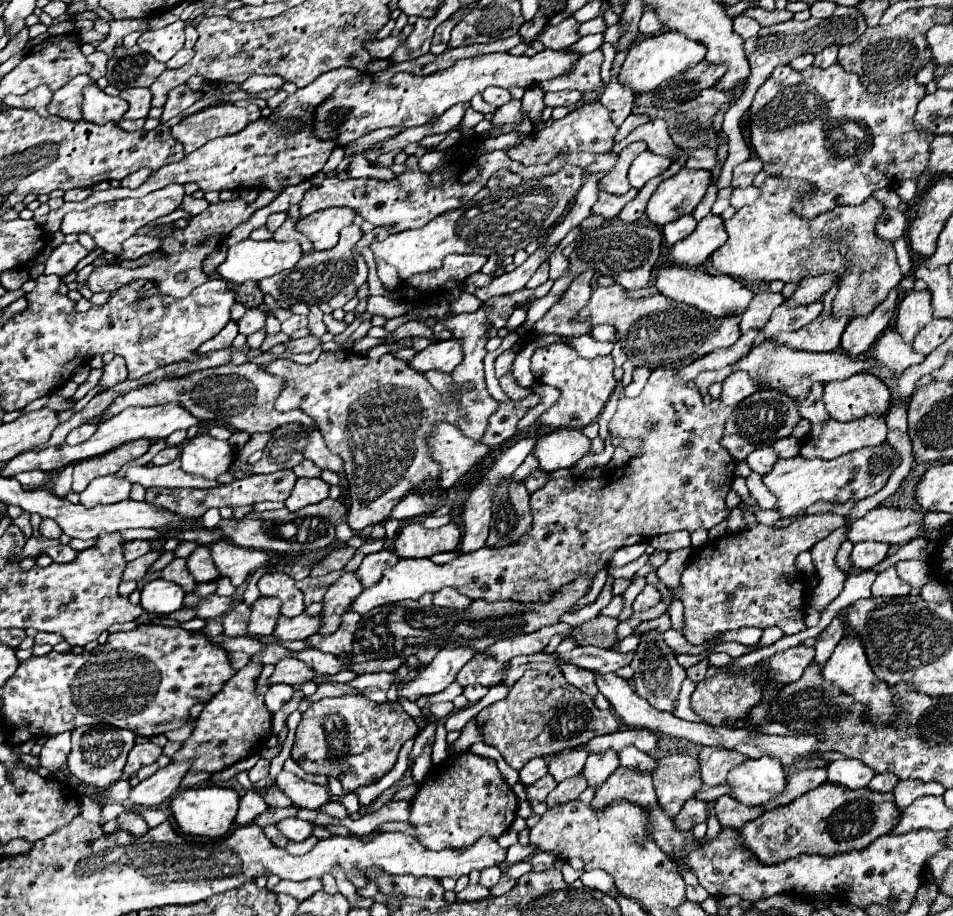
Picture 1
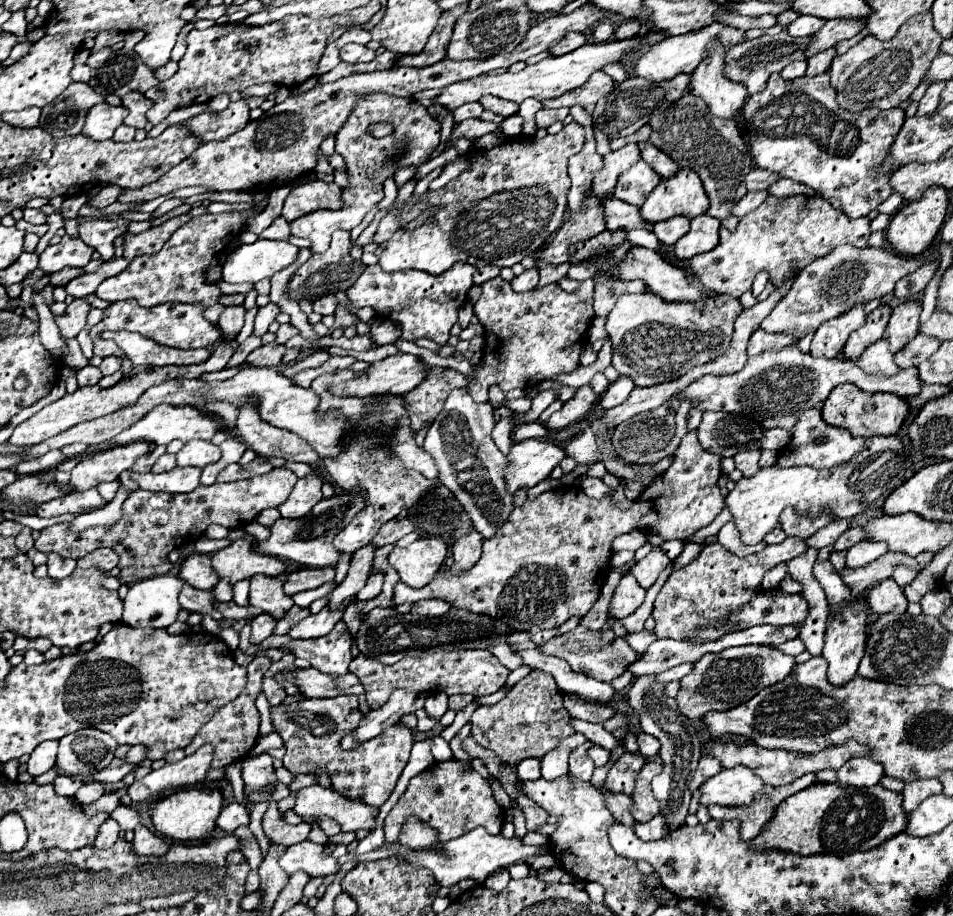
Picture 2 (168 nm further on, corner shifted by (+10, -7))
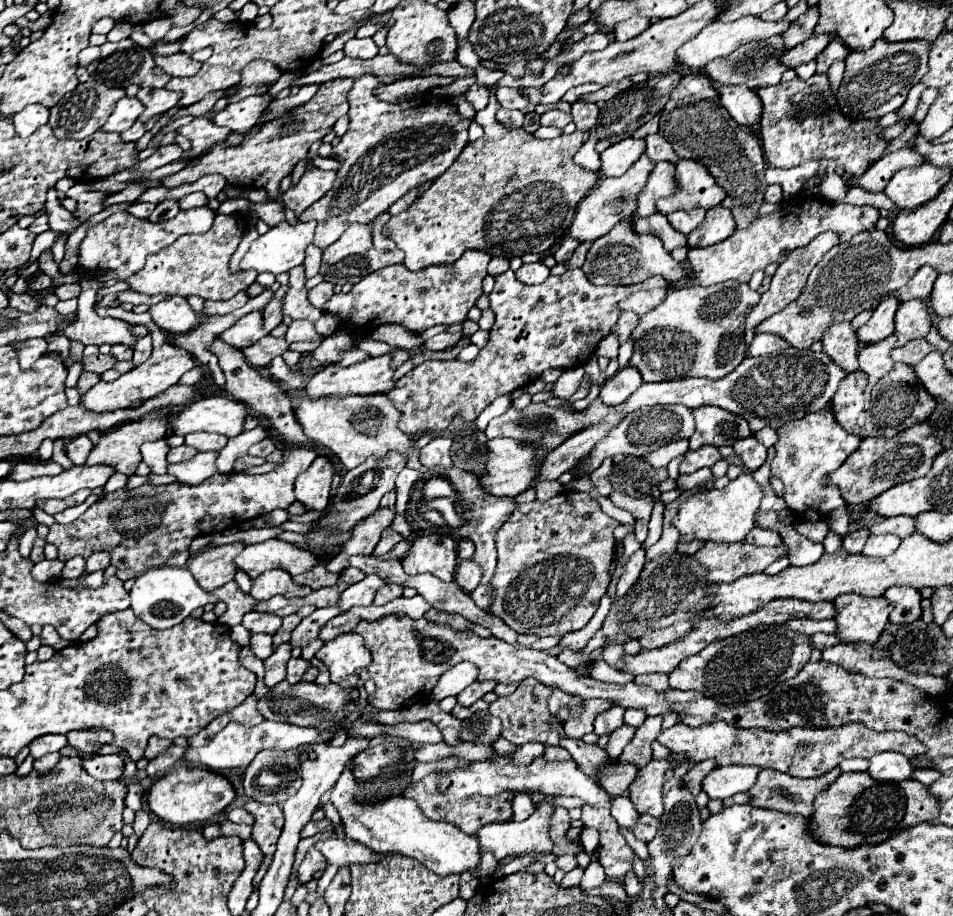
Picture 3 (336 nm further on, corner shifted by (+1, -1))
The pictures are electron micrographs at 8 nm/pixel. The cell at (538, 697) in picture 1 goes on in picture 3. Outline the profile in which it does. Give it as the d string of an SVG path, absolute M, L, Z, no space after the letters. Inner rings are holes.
M537 680L521 682L513 694L509 694L505 698L497 698L493 704L489 704L489 714L501 718L501 722L503 722L501 736L507 738L511 744L541 742L545 746L553 746L553 744L559 744L561 734L549 724L549 720L551 720L551 712L547 706L549 696L551 696L551 688L547 688L545 684L541 684Z

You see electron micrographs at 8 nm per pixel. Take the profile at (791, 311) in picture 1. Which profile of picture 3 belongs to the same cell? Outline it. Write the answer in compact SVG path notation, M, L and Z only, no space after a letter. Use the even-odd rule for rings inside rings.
M757 334L747 350L747 354L751 356L765 356L765 354L771 354L771 352L777 352L777 350L785 350L789 348L789 342L783 340L781 336L777 334Z

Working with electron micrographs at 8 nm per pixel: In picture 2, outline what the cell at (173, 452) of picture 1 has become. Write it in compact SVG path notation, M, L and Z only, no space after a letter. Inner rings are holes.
M164 454L156 460L156 464L152 466L152 472L166 472L166 470L172 470L176 466L176 456L174 454Z

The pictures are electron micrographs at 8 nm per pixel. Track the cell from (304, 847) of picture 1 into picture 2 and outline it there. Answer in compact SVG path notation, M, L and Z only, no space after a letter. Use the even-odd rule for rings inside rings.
M308 840L290 846L286 854L280 858L280 866L288 874L292 874L294 870L306 870L312 878L340 872L338 860L330 854L324 854L324 846L312 844Z

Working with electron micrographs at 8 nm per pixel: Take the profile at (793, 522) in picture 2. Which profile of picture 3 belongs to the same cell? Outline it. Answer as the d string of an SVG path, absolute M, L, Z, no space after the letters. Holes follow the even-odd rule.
M827 408L805 414L805 418L789 422L777 432L779 432L779 442L775 444L777 456L771 462L771 476L781 478L781 482L785 484L783 500L787 508L807 520L817 520L845 506L839 488L831 486L825 480L825 474L837 470L859 448L861 438L841 428L839 422L833 418L833 412ZM807 512L819 512L819 514L807 514Z

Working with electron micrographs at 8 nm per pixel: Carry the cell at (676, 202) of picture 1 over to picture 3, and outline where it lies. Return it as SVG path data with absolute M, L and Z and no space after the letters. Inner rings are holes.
M679 160L675 170L677 192L669 198L657 200L657 210L661 214L671 214L675 210L693 210L693 208L715 208L723 202L725 192L715 184L705 166L695 160Z

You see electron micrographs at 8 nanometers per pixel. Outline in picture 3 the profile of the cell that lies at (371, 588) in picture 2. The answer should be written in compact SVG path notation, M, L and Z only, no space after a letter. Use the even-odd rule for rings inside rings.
M383 584L383 586L375 592L375 600L373 600L373 604L377 604L377 606L387 604L387 602L399 598L401 592L403 592L403 586L399 586L399 584Z

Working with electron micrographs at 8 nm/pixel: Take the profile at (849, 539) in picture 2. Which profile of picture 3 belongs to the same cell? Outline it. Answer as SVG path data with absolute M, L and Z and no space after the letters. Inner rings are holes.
M893 516L893 518L885 518L879 524L873 524L869 528L869 534L895 534L899 538L905 538L909 534L913 534L913 518L911 516Z

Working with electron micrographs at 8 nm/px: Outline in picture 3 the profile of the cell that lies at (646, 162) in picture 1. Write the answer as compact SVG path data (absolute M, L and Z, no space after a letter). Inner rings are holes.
M657 162L649 174L647 184L637 196L637 214L647 216L657 212L655 202L675 192L675 164L671 162Z

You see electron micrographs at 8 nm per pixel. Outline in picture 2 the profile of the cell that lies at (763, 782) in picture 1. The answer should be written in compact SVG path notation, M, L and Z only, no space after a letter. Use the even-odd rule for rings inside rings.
M746 766L722 770L700 786L700 804L722 806L748 806L754 794L762 790L762 780Z

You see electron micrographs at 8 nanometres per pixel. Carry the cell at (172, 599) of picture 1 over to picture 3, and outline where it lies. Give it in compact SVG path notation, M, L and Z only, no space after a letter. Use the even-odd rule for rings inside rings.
M163 566L159 570L147 570L147 574L141 574L135 580L129 594L131 594L131 610L135 612L135 616L139 616L149 626L161 630L183 622L195 608L216 604L219 601L197 586L197 580L191 576L187 568L169 568L169 566Z

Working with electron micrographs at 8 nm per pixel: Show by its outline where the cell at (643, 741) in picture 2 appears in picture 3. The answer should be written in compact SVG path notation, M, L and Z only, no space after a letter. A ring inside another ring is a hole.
M727 722L703 724L699 728L689 728L685 724L675 724L673 728L661 730L657 742L677 754L687 754L687 758L695 758L697 762L713 758L717 766L759 766L773 768L779 772L787 772L795 778L817 778L827 770L839 766L845 758L871 758L871 754L879 754L885 750L901 752L907 756L923 754L923 744L913 740L903 732L873 732L857 722L847 726L839 726L837 730L785 730L785 732L767 732L767 730L741 730L731 728Z

